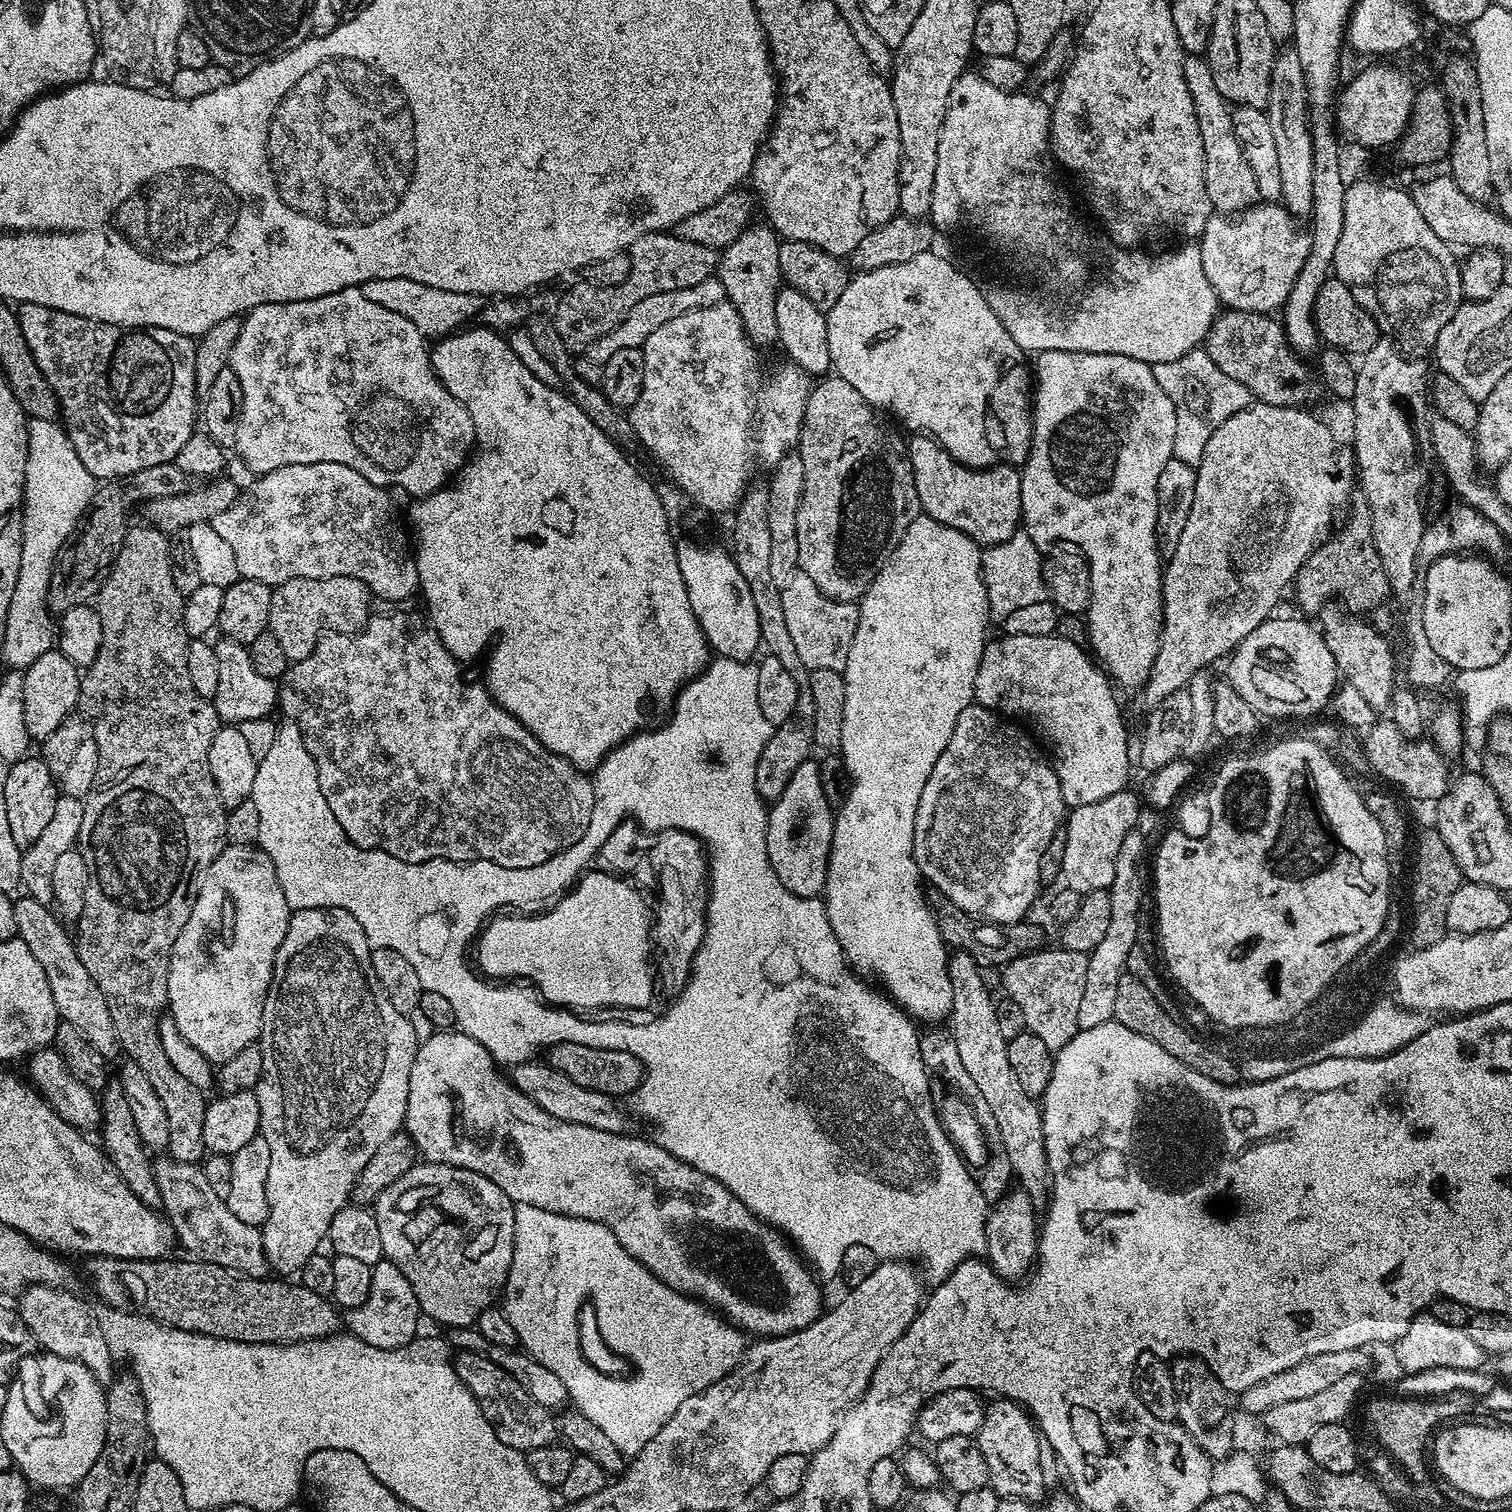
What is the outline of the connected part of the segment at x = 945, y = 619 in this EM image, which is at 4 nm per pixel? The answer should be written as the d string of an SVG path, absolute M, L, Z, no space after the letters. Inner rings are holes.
M923 514L916 516L914 522L910 522L910 526L906 526L906 534L902 534L898 546L892 551L890 558L882 566L882 570L878 570L874 582L858 601L860 610L858 630L854 630L854 642L850 642L850 654L846 654L846 666L842 673L846 686L846 710L842 710L842 746L839 755L843 759L850 787L848 795L834 812L832 845L830 846L828 873L822 899L826 906L826 914L830 918L830 927L834 929L834 938L838 938L848 963L861 977L877 976L881 984L879 987L916 1022L921 1022L920 1020L943 1021L951 1012L954 1002L954 990L950 987L950 974L948 973L950 949L944 943L942 934L936 925L936 916L928 906L926 888L922 883L918 862L914 858L914 818L918 814L918 798L922 798L922 790L926 787L926 778L930 778L930 770L934 770L934 762L938 762L942 750L946 750L946 742L950 742L950 734L954 734L958 714L962 714L962 710L966 710L966 706L974 703L974 678L978 674L984 646L990 636L986 586L980 573L981 551L981 545L973 542L966 534L962 534L962 530L942 526L942 522L934 522L934 518Z

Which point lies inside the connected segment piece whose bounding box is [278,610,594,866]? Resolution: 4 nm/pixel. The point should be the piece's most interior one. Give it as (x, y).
(367, 703)

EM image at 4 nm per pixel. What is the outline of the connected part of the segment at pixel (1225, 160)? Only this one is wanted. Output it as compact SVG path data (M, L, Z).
M1192 54L1185 59L1184 77L1194 102L1198 130L1202 134L1206 194L1210 194L1210 202L1217 213L1243 212L1245 208L1250 208L1257 203L1260 195L1258 182L1254 182L1254 170L1250 170L1250 162L1246 162L1242 146L1234 134L1229 101L1224 100L1222 94L1218 94L1214 86L1214 74L1210 74L1210 66L1203 55Z

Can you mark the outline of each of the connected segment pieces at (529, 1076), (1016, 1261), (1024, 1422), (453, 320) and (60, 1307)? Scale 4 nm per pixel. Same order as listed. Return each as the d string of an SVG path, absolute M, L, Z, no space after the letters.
M531 1059L523 1064L511 1065L510 1079L517 1090L526 1094L526 1098L533 1100L542 1110L546 1110L546 1114L554 1114L554 1118L562 1118L562 1122L594 1126L607 1132L625 1131L624 1116L616 1109L617 1101L613 1097L598 1090L586 1090L578 1086L578 1082L570 1082L566 1074L554 1070L547 1062L536 1063L535 1059Z
M1013 1187L989 1207L984 1218L984 1243L987 1263L1001 1280L1016 1282L1029 1275L1038 1254L1038 1210L1023 1188Z
M996 1398L993 1399L993 1401L993 1404L989 1403L987 1407L985 1407L984 1421L974 1437L977 1446L982 1450L982 1458L986 1458L986 1466L988 1467L988 1484L996 1491L996 1495L1001 1498L1015 1498L1017 1500L1026 1500L1029 1502L1037 1502L1036 1500L1040 1499L1040 1501L1043 1501L1046 1496L1046 1491L1044 1492L1044 1464L1040 1461L1040 1444L1042 1448L1042 1437L1031 1415L1029 1415L1025 1409L1021 1408L1019 1404L1015 1404L1014 1401L1003 1398Z
M378 278L359 285L362 294L377 306L386 306L402 318L410 318L425 338L443 338L463 329L479 317L486 305L485 297L478 294L454 294L454 290L438 290L438 286L422 286L422 282L410 282L410 278Z
M45 1284L25 1288L18 1296L18 1311L22 1322L26 1322L33 1341L43 1351L82 1362L82 1366L94 1374L101 1386L107 1386L114 1379L114 1357L110 1346L106 1346L106 1334L102 1334L100 1317L68 1291L64 1288L48 1288Z

